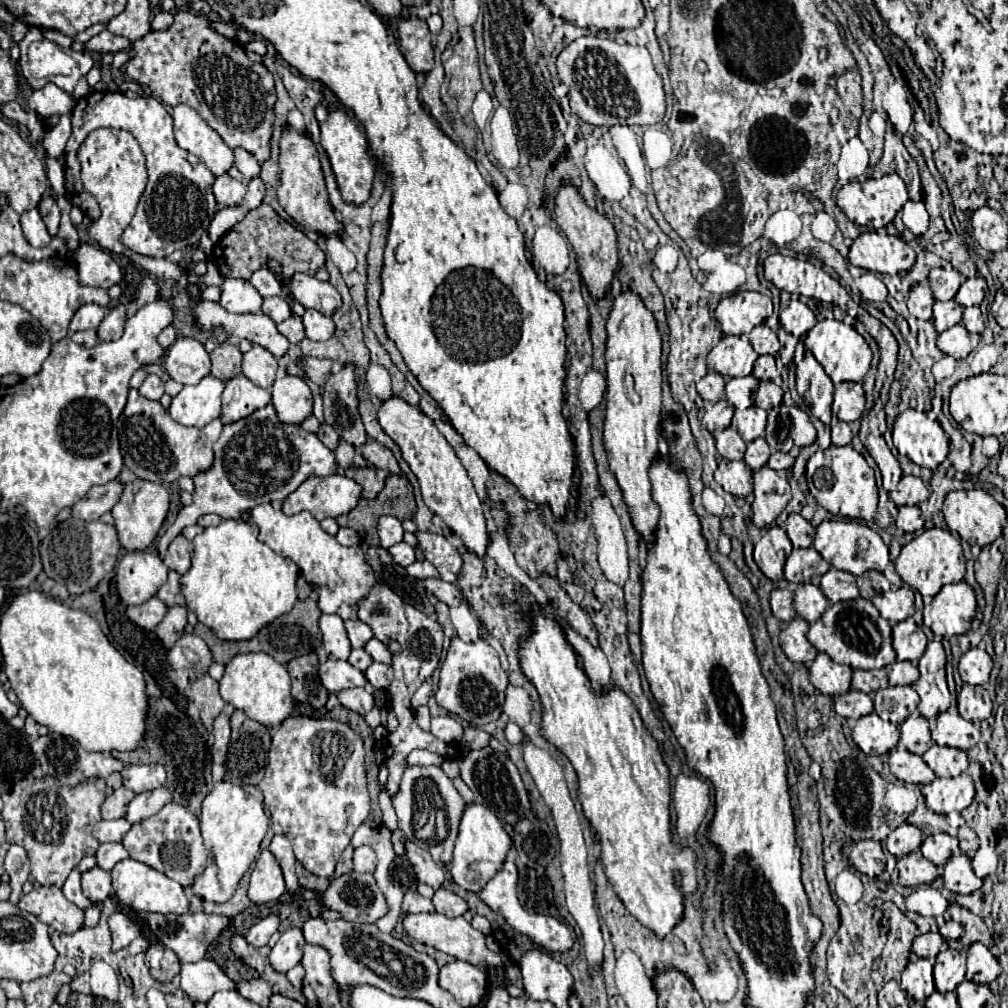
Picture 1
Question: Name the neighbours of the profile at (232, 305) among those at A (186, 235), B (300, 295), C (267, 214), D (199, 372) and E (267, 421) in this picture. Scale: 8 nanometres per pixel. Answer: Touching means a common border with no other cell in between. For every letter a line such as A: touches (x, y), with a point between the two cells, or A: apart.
A: apart
B: apart
C: touches (238, 278)
D: apart
E: apart

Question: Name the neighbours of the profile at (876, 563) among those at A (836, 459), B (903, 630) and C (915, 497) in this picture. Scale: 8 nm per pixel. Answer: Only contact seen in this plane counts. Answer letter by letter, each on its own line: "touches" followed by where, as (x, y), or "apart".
A: touches (851, 519)
B: apart
C: apart

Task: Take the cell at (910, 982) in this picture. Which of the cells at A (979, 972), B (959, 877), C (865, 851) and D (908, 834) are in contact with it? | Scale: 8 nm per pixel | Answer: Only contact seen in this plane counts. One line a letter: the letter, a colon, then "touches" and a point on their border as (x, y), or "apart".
A: apart
B: apart
C: apart
D: apart

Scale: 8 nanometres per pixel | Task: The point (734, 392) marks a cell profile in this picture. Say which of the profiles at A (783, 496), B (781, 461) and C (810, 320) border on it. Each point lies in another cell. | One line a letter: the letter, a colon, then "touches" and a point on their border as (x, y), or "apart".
A: apart
B: apart
C: apart

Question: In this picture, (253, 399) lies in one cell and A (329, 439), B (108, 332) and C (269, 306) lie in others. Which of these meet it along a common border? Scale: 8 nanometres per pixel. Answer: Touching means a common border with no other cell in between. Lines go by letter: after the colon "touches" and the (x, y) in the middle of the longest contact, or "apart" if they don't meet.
A: apart
B: apart
C: apart

